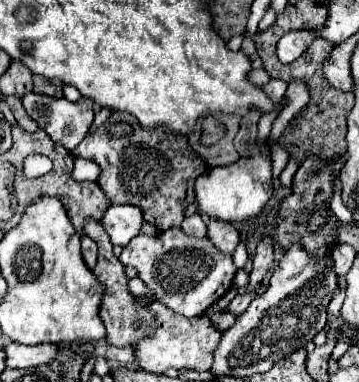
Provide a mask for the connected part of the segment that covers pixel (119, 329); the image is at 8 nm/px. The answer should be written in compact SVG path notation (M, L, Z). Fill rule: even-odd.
M87 221L85 235L89 235L99 245L99 259L97 259L93 273L105 285L105 295L103 295L103 303L101 303L101 319L107 329L105 339L109 345L115 345L115 347L133 347L133 341L139 341L141 337L149 337L149 333L153 333L153 315L149 313L149 303L141 303L131 295L131 291L127 287L125 267L113 255L113 245L111 245L109 235L105 233L103 225L97 221Z

